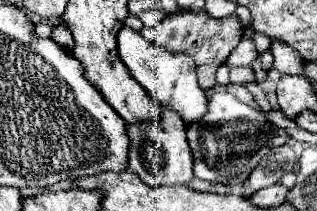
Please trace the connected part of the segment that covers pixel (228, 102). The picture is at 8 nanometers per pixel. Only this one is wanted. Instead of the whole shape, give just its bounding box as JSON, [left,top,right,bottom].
[186,93,290,185]

